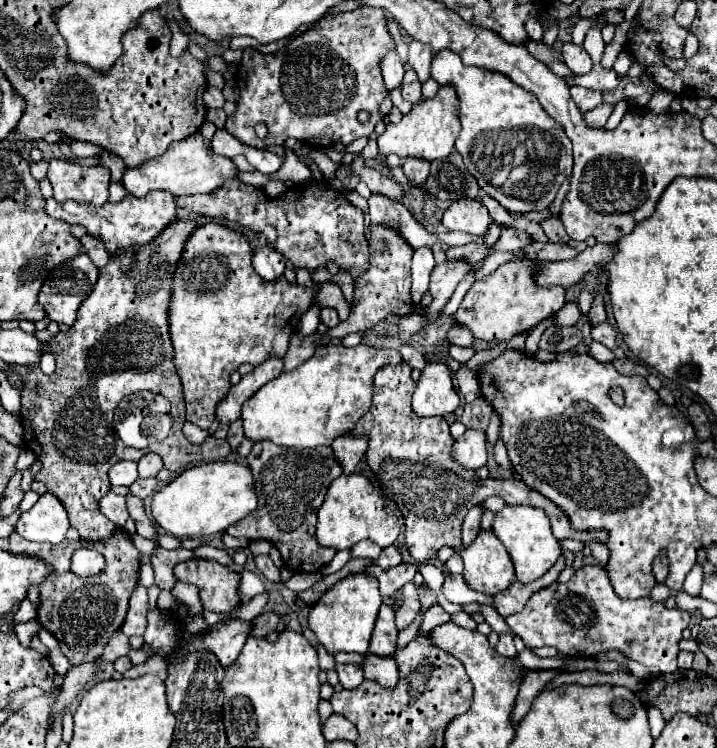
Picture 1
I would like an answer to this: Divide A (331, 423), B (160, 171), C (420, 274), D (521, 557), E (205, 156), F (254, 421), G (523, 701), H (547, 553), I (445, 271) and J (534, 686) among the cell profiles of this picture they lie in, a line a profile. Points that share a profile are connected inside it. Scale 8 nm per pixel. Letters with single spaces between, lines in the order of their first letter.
A F
B E
C
D H
G J
I

